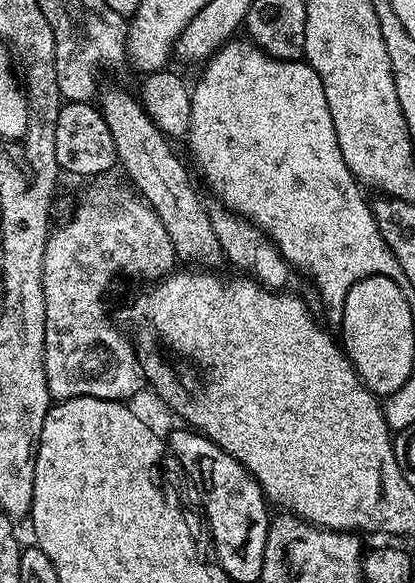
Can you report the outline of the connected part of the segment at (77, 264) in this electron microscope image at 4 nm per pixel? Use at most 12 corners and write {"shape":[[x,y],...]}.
{"shape":[[98,180],[44,252],[51,399],[130,400],[121,274],[176,266],[160,216]]}

